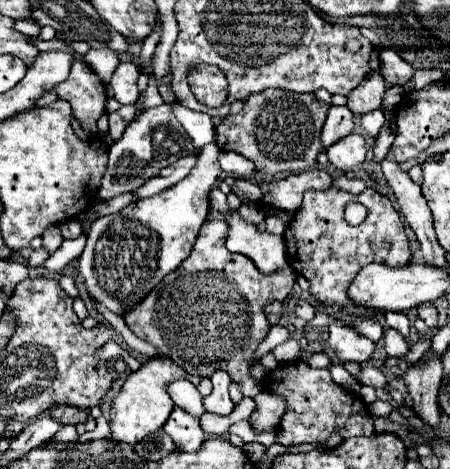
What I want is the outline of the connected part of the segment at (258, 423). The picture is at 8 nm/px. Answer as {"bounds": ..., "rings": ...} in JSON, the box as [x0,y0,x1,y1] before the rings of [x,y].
{"bounds":[251,394,285,432],"rings":[[[261,394],[255,396],[255,410],[251,414],[251,426],[255,432],[273,432],[273,424],[277,424],[285,412],[285,400],[281,396]]]}

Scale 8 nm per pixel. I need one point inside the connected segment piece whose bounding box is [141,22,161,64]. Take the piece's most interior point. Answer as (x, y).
(149, 47)

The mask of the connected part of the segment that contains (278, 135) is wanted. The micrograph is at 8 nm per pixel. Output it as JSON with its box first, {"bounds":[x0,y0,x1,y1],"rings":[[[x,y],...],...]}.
{"bounds":[215,88,329,176],"rings":[[[269,88],[249,96],[239,114],[225,116],[221,124],[215,126],[215,142],[223,152],[233,150],[251,160],[263,174],[279,176],[283,172],[313,170],[317,156],[325,152],[325,146],[321,144],[321,128],[327,112],[329,104],[319,102],[315,94],[295,94]]]}

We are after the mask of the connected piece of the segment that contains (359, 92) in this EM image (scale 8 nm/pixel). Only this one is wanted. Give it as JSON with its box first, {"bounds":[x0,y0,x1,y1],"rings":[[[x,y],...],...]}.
{"bounds":[347,72,385,114],"rings":[[[373,72],[361,82],[361,86],[357,86],[349,94],[347,106],[353,114],[367,114],[381,108],[383,94],[385,94],[385,80],[379,72]]]}

